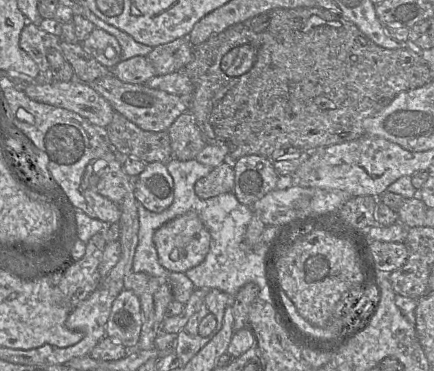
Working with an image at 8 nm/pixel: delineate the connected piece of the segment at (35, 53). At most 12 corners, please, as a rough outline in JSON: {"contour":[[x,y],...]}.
{"contour":[[27,22],[19,45],[39,71],[50,69],[47,52],[59,39]]}

